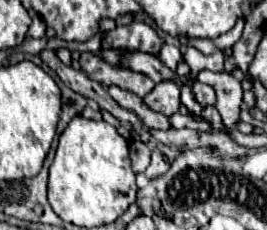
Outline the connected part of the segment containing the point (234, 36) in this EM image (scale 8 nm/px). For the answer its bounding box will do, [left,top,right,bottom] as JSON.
[214,19,244,51]

